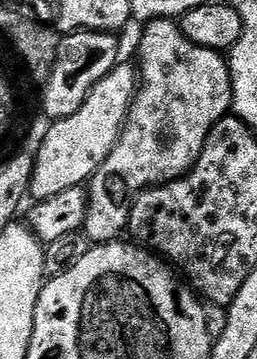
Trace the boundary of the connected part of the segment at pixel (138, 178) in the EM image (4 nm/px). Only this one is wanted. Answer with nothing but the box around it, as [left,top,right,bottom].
[83,18,234,243]

